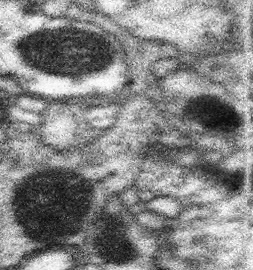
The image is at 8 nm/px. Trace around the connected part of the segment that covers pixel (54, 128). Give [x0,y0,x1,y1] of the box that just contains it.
[39,101,79,150]

